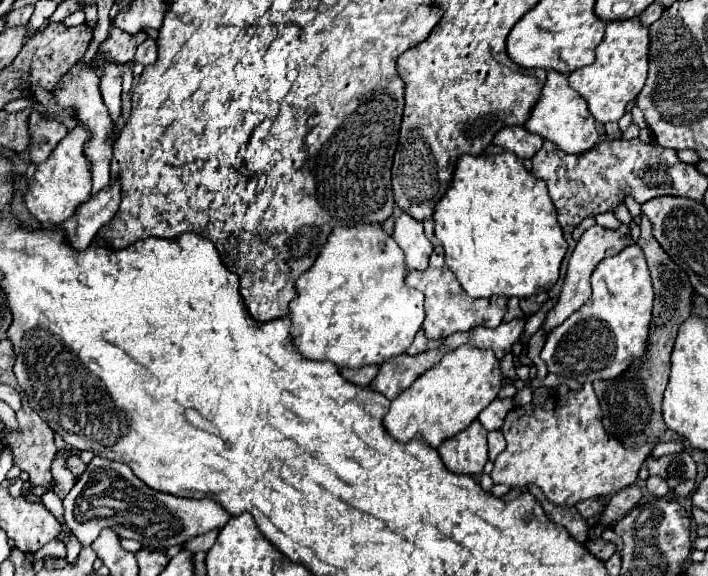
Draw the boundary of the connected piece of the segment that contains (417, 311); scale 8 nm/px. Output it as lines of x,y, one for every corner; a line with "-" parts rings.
382,224
334,228
314,266
296,280
298,296
290,302
290,332
300,354
310,360
330,360
340,368
382,364
404,354
424,320
424,294
406,286
406,272
404,252
382,230

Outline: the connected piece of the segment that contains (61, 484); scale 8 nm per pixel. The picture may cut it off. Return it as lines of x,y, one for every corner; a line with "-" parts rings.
62,452
54,462
52,462
52,476
54,476
54,480
58,482
56,484
56,494
60,496
60,498
64,498
70,490
72,490
72,486
74,486
74,476
70,474
70,470
64,466
64,462
62,460
66,460
70,456
70,452

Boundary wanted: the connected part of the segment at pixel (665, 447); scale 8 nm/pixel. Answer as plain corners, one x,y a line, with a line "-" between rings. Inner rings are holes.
660,442
660,444
654,448
652,456
656,458
656,456
666,456
666,454
682,452
682,448
684,448
684,444
682,444
682,442

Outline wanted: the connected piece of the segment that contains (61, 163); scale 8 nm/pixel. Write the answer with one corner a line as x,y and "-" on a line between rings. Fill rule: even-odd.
76,126
74,130
70,130
68,136
48,156
48,160
36,168
32,180
28,182
28,190
24,192
24,204
26,204
28,212
40,224
44,224
44,226
62,224
90,196
90,190
92,190
90,164
86,162
84,154
82,154
82,146
88,140
88,136
90,136
90,132
84,126

